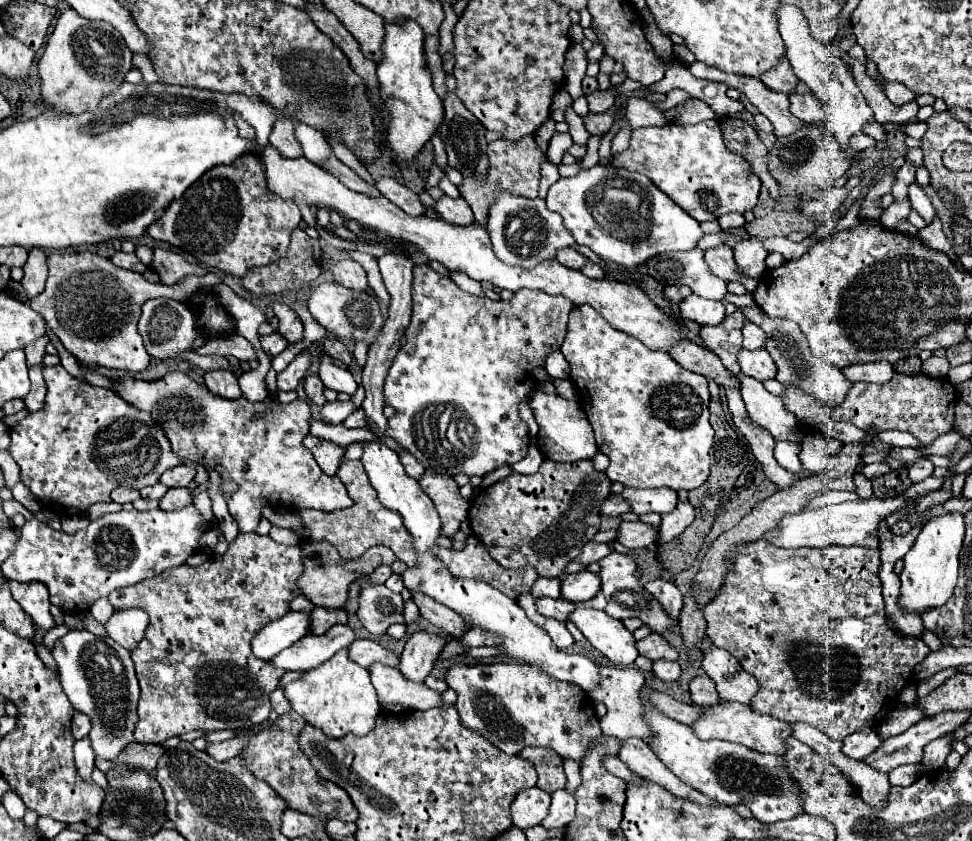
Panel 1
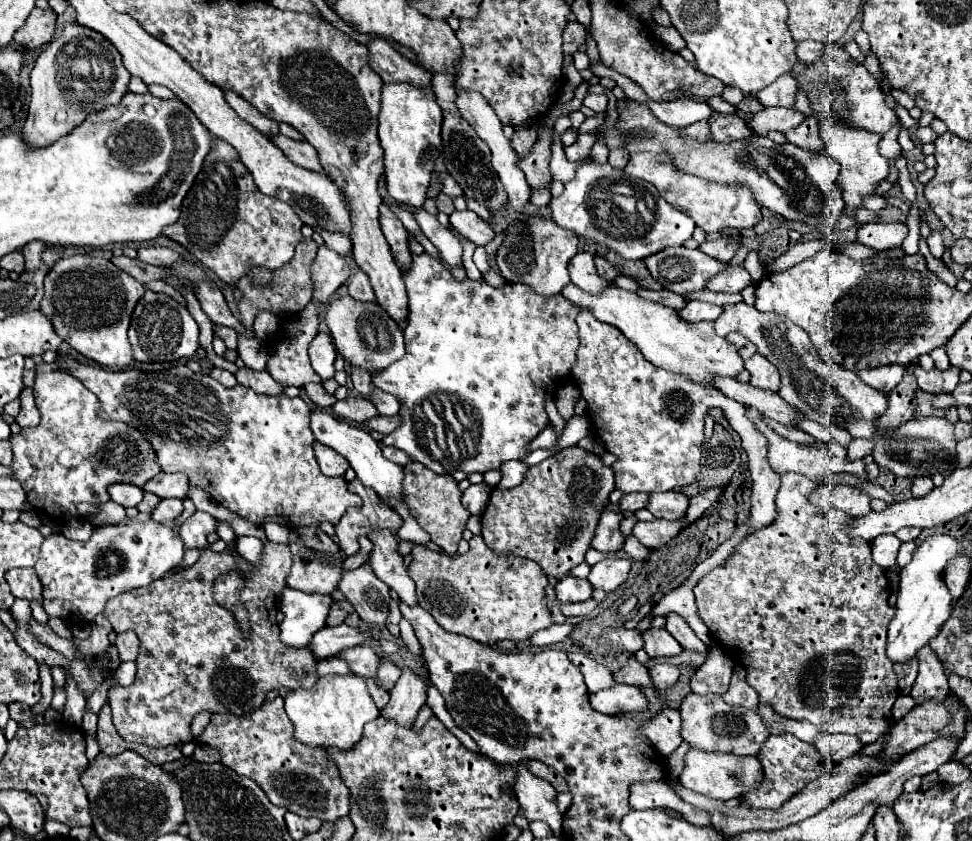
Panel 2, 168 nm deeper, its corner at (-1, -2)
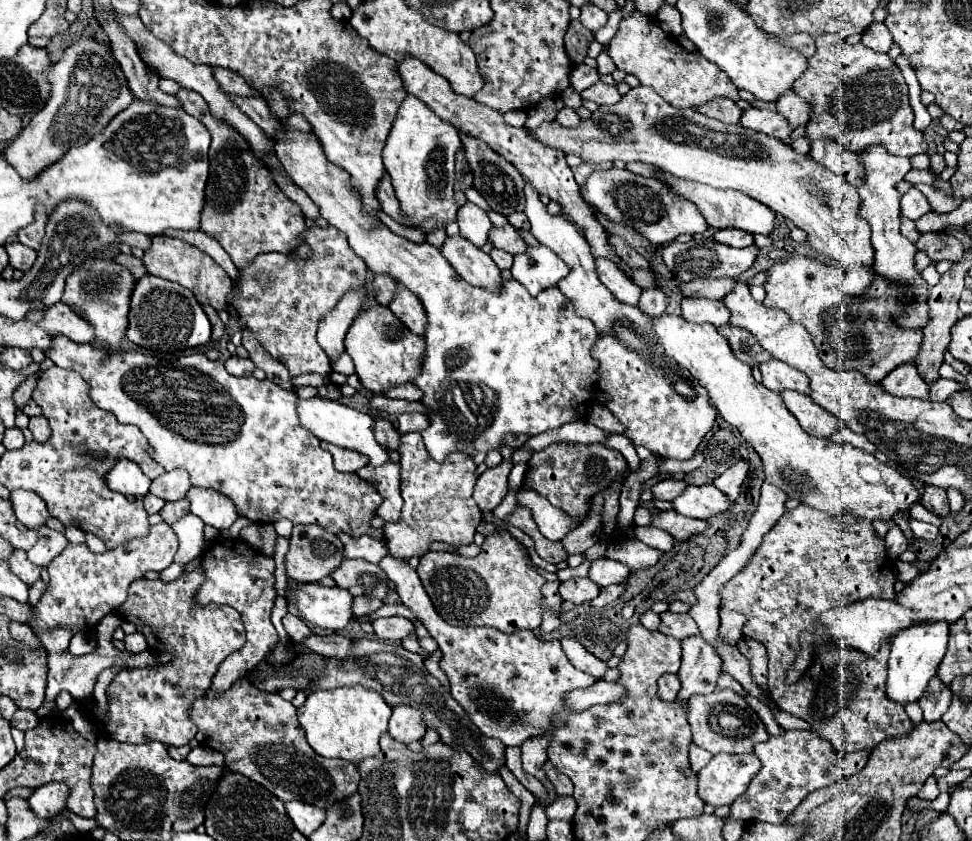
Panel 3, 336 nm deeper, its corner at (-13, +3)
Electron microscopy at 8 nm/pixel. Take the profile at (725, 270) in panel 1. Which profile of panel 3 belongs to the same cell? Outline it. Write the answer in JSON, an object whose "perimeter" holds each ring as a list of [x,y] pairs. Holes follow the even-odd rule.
{"perimeter":[[[720,229],[720,231],[714,233],[714,239],[718,243],[738,247],[738,249],[754,245],[754,237],[748,231],[740,231],[740,229]]]}

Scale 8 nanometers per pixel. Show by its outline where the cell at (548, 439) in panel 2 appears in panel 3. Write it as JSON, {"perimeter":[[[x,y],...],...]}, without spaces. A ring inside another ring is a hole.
{"perimeter":[[[504,445],[500,450],[503,457],[500,465],[486,469],[478,477],[478,483],[474,489],[474,501],[482,511],[494,511],[502,503],[504,495],[508,493],[508,475],[512,471],[513,450],[512,447]]]}

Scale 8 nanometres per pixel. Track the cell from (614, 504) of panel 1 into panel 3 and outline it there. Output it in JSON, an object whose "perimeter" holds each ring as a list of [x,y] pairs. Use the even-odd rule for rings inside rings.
{"perimeter":[[[666,479],[666,481],[658,481],[652,487],[652,495],[654,499],[662,499],[662,501],[672,501],[676,495],[680,495],[684,491],[686,483],[682,479]]]}

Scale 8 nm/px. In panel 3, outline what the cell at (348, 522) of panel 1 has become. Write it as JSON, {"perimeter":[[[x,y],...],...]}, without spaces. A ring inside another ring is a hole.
{"perimeter":[[[506,529],[488,535],[480,555],[472,559],[434,551],[420,559],[416,571],[436,613],[452,625],[494,627],[510,635],[520,629],[534,631],[542,623],[542,587],[546,585],[546,579],[530,561],[528,549]]]}

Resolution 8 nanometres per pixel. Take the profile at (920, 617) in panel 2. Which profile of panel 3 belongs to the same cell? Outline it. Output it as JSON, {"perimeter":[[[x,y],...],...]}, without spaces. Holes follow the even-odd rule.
{"perimeter":[[[914,623],[912,627],[906,627],[896,633],[892,639],[892,653],[888,659],[888,681],[886,681],[886,695],[892,701],[898,701],[902,705],[910,701],[918,701],[924,693],[928,681],[936,675],[936,669],[946,653],[948,643],[948,623]]]}

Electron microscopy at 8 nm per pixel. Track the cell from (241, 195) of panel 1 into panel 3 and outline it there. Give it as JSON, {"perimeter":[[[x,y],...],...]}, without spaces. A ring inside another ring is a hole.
{"perimeter":[[[180,89],[176,99],[180,99],[184,111],[202,121],[212,135],[210,177],[206,183],[206,203],[202,209],[200,231],[214,237],[238,269],[252,263],[260,253],[276,251],[286,255],[294,251],[302,241],[302,233],[308,229],[300,207],[274,183],[270,171],[254,157],[246,139],[228,123],[210,115],[202,95],[190,89]]]}

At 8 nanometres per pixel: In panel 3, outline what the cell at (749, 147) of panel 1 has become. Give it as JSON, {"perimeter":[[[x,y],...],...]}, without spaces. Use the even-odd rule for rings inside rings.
{"perimeter":[[[712,99],[710,103],[700,105],[698,111],[704,113],[706,117],[718,119],[718,121],[728,123],[728,125],[740,123],[740,117],[742,117],[742,109],[734,101],[730,101],[730,99]]]}

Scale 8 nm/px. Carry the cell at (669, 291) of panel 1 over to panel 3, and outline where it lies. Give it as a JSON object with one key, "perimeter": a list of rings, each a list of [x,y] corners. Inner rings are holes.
{"perimeter":[[[646,289],[642,291],[642,297],[640,297],[640,303],[638,303],[638,309],[642,313],[646,313],[648,317],[656,317],[656,315],[662,315],[666,311],[670,303],[670,297],[660,289]]]}

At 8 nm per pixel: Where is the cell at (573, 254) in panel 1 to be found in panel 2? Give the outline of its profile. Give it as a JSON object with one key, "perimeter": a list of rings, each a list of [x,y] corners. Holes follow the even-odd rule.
{"perimeter":[[[588,252],[576,254],[576,256],[570,260],[568,270],[570,270],[570,280],[572,280],[578,288],[582,288],[584,292],[594,292],[594,294],[598,294],[598,292],[602,292],[602,290],[606,290],[606,288],[610,286],[610,282],[606,282],[606,280],[598,274],[598,270],[596,270],[596,266],[594,266],[594,256],[588,254]]]}

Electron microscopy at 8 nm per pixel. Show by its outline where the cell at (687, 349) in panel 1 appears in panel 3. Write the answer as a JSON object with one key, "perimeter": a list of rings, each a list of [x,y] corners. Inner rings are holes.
{"perimeter":[[[780,391],[780,397],[786,409],[798,419],[802,429],[814,437],[830,437],[834,435],[838,421],[826,409],[812,403],[808,395],[798,391]]]}

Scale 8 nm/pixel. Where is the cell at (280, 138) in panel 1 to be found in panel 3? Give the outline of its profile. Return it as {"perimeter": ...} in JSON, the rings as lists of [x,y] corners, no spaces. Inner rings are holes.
{"perimeter":[[[214,67],[214,77],[218,79],[220,87],[230,93],[230,95],[238,95],[238,97],[252,97],[252,89],[248,87],[248,83],[234,71],[230,69],[222,69],[222,67]]]}

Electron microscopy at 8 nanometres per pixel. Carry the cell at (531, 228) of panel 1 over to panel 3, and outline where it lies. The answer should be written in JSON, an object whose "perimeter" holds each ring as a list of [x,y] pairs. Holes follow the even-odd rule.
{"perimeter":[[[546,245],[528,247],[526,253],[514,257],[512,265],[512,277],[520,281],[532,297],[548,287],[556,287],[556,283],[568,273],[570,265],[566,265],[562,257]]]}

